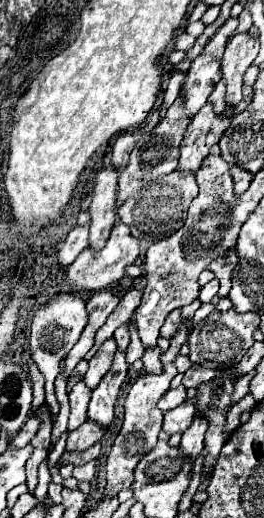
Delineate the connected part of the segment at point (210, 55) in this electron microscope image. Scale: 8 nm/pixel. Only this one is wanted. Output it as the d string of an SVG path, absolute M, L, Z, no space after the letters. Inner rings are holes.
M229 18L225 22L225 26L209 40L209 44L205 46L205 52L191 64L191 68L187 72L187 80L181 90L185 94L185 106L187 106L189 114L195 116L205 106L211 90L219 82L221 58L223 58L227 42L235 34L237 26L239 26L237 18Z

